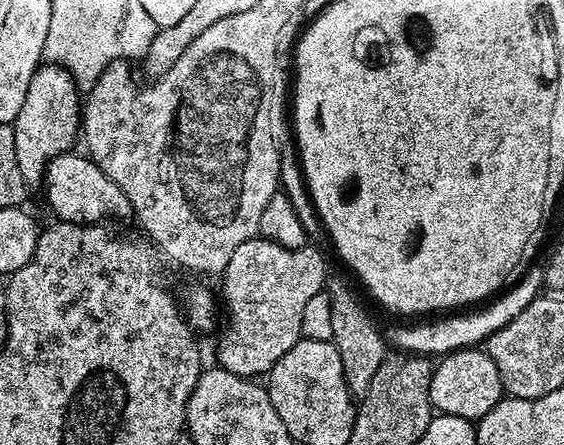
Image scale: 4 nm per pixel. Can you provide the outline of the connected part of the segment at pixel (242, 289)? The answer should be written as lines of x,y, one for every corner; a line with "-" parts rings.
256,236
245,240
245,244
240,244
237,248
237,252
233,252
233,256
229,256
229,264
221,271
221,279
223,278
223,298
221,294
221,302
222,305
223,302
227,305
227,314
231,317
231,323
228,324
227,331
219,338
219,358
217,358
218,365
222,366
224,370
233,372
242,378
249,379
254,379
256,376
259,376
255,374
260,374
260,376
266,375
273,368
273,364
277,364
277,360
281,360
281,356
285,356
285,352
289,352
289,348
293,348
293,344
299,342
301,337
301,316
305,312
305,303
307,303
312,296
320,294
329,277
327,262
323,259
322,252
314,250
313,246
314,245
308,244
296,250
290,250
281,244
270,242
268,238

